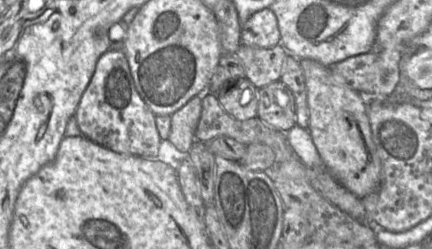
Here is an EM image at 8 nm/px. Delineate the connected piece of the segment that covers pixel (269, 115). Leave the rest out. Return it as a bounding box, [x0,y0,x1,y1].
[257,80,296,132]

